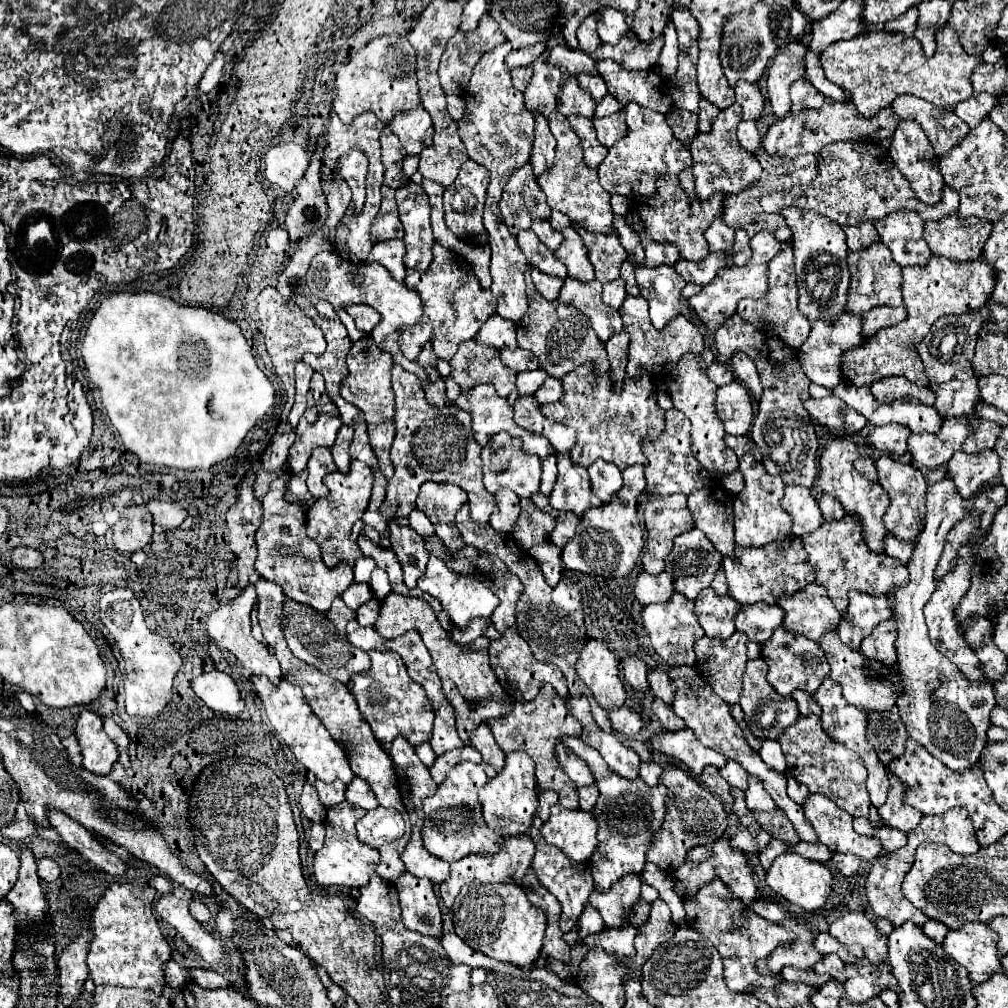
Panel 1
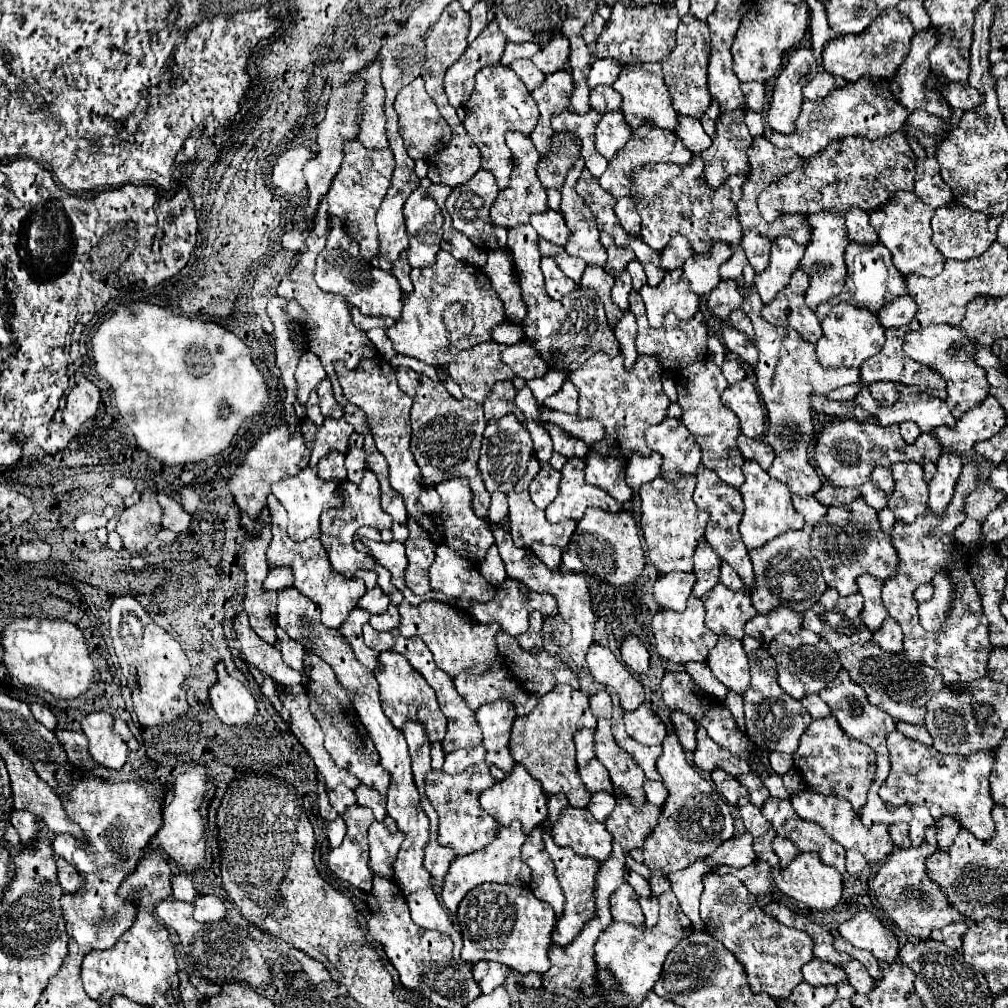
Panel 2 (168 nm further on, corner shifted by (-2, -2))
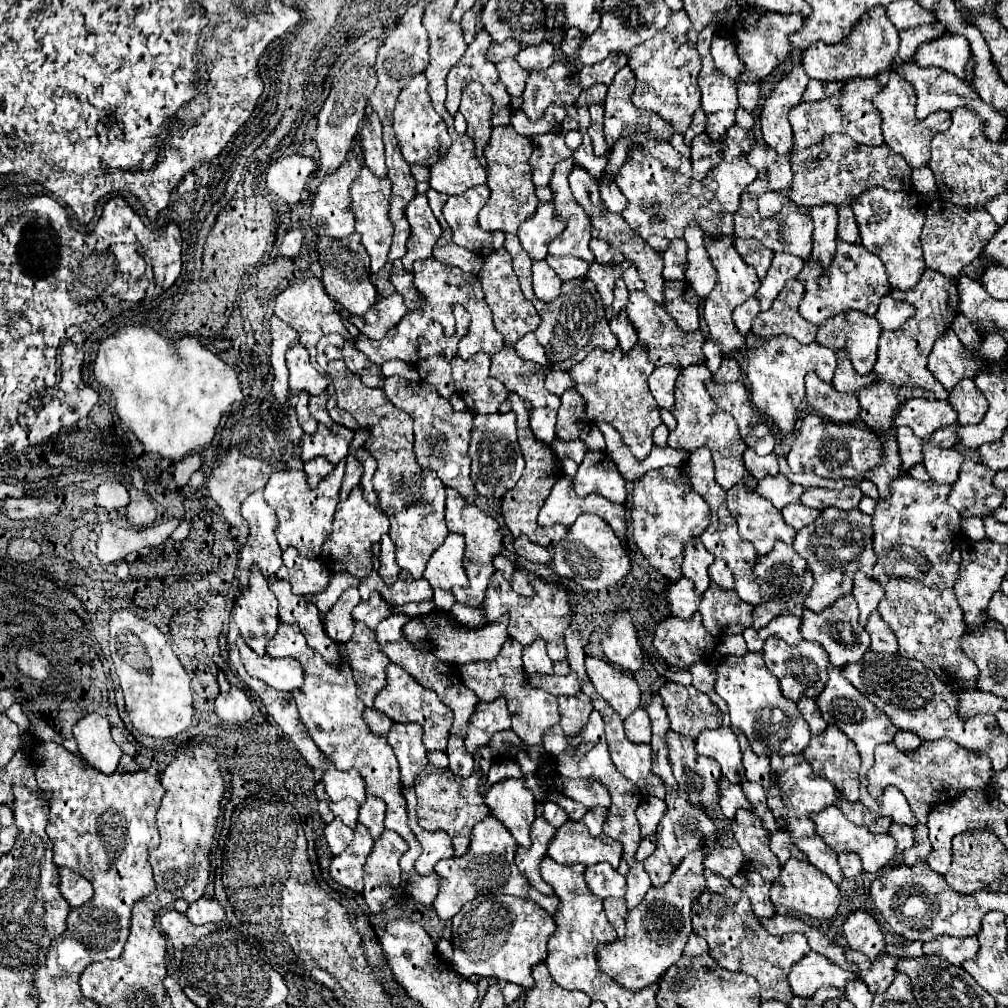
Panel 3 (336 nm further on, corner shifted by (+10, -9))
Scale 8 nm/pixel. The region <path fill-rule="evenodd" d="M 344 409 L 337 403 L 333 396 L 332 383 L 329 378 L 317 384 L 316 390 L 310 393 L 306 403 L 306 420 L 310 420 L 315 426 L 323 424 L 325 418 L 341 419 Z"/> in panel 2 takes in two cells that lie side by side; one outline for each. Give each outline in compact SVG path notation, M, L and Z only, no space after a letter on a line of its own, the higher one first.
M323 378L323 380L317 384L316 393L318 395L318 405L320 411L326 418L341 419L343 418L344 409L337 403L337 400L333 396L332 383L329 378Z
M314 390L310 393L308 403L306 403L306 420L310 420L315 426L319 426L323 424L325 418L320 411L318 395Z

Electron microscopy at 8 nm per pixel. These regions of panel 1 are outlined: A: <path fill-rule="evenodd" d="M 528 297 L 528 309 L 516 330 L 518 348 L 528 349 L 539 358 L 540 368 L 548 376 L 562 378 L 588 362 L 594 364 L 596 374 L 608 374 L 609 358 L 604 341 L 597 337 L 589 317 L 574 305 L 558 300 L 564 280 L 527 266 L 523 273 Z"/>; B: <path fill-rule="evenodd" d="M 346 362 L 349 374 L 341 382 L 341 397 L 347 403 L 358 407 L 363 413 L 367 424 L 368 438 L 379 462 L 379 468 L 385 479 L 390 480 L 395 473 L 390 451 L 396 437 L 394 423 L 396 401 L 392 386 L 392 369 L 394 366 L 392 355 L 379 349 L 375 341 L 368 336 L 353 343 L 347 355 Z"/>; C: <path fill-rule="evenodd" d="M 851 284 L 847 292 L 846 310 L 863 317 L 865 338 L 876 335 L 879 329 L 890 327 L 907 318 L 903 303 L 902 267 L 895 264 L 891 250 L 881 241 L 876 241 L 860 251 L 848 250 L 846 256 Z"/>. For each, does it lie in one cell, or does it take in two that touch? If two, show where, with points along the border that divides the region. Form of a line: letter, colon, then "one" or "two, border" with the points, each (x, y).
A: two, border (531, 268), (529, 271), (534, 286), (549, 300), (557, 300)
B: one
C: two, border (901, 305), (874, 306), (861, 314)

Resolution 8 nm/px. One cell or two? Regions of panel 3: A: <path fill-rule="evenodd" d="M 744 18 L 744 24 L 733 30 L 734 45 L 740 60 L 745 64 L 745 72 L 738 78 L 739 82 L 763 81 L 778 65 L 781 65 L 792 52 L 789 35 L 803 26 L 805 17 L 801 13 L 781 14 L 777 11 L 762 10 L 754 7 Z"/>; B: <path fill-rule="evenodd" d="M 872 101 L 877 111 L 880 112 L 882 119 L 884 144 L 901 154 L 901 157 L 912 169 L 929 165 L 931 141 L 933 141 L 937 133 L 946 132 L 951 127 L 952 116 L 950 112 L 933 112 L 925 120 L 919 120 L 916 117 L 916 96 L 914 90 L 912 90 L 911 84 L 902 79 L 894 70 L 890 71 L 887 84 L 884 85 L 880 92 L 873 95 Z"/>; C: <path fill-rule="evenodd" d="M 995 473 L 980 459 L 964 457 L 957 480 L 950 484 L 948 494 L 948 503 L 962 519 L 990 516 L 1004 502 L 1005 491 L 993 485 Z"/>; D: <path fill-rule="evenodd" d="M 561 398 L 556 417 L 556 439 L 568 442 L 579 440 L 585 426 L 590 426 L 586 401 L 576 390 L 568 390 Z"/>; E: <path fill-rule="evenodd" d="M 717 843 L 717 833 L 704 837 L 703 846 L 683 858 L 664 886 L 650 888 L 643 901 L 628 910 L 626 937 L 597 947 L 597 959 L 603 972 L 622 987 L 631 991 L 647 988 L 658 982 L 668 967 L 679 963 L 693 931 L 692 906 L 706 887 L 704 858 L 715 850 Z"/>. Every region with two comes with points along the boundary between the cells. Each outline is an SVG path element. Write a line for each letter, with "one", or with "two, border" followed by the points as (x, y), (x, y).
A: one
B: one
C: one
D: one
E: one

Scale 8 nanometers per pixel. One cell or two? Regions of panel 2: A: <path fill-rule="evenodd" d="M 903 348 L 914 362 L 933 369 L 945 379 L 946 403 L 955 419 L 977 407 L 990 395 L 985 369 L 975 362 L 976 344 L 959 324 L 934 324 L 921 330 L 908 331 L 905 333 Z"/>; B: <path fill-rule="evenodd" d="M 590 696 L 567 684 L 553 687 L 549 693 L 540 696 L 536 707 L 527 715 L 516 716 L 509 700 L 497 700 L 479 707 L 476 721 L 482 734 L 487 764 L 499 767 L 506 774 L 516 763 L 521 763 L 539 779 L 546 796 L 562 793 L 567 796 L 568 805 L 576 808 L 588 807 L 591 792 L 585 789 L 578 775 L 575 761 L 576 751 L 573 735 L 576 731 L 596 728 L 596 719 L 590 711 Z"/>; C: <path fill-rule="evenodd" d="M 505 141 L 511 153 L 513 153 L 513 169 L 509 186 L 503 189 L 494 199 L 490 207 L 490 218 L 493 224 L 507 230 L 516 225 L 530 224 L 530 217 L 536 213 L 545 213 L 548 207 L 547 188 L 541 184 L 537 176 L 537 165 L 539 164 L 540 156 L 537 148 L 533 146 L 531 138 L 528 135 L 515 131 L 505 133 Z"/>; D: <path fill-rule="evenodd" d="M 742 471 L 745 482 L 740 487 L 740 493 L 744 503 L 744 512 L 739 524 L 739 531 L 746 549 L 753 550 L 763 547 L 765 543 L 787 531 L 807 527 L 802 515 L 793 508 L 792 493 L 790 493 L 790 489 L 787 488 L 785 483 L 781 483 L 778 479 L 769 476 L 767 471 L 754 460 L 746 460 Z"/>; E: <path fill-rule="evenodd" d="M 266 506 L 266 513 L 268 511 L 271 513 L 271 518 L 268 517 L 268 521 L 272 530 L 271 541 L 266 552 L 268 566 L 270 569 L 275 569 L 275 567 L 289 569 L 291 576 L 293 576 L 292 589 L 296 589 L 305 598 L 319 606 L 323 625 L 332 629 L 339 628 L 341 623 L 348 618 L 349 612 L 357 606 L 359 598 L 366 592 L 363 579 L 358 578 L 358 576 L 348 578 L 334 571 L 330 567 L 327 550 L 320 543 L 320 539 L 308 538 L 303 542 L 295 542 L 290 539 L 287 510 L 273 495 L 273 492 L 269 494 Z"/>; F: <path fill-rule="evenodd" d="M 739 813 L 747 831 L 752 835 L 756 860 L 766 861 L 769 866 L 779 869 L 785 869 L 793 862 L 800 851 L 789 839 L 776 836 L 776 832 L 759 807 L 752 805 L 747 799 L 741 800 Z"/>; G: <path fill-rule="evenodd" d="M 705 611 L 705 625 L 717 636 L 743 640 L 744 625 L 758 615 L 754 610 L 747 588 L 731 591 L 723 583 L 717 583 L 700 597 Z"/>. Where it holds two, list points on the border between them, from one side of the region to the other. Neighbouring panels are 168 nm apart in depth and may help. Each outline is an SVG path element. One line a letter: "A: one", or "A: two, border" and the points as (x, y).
A: one
B: two, border (517, 717), (511, 725), (507, 745), (509, 754), (516, 762)
C: one
D: one
E: one
F: two, border (775, 835), (772, 839), (771, 847), (779, 861), (779, 868)
G: one

